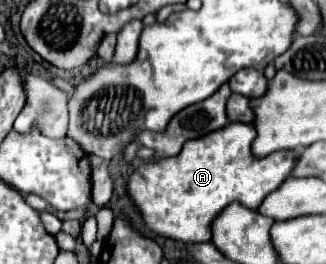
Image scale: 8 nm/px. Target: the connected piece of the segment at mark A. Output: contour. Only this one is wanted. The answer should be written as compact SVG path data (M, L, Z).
M228 123L204 137L190 139L174 157L142 163L128 177L126 193L140 211L144 225L166 239L182 243L210 241L210 223L214 217L238 201L248 209L256 209L262 199L290 177L296 163L294 151L276 151L268 157L254 157L250 145L254 141L254 127L244 123Z

